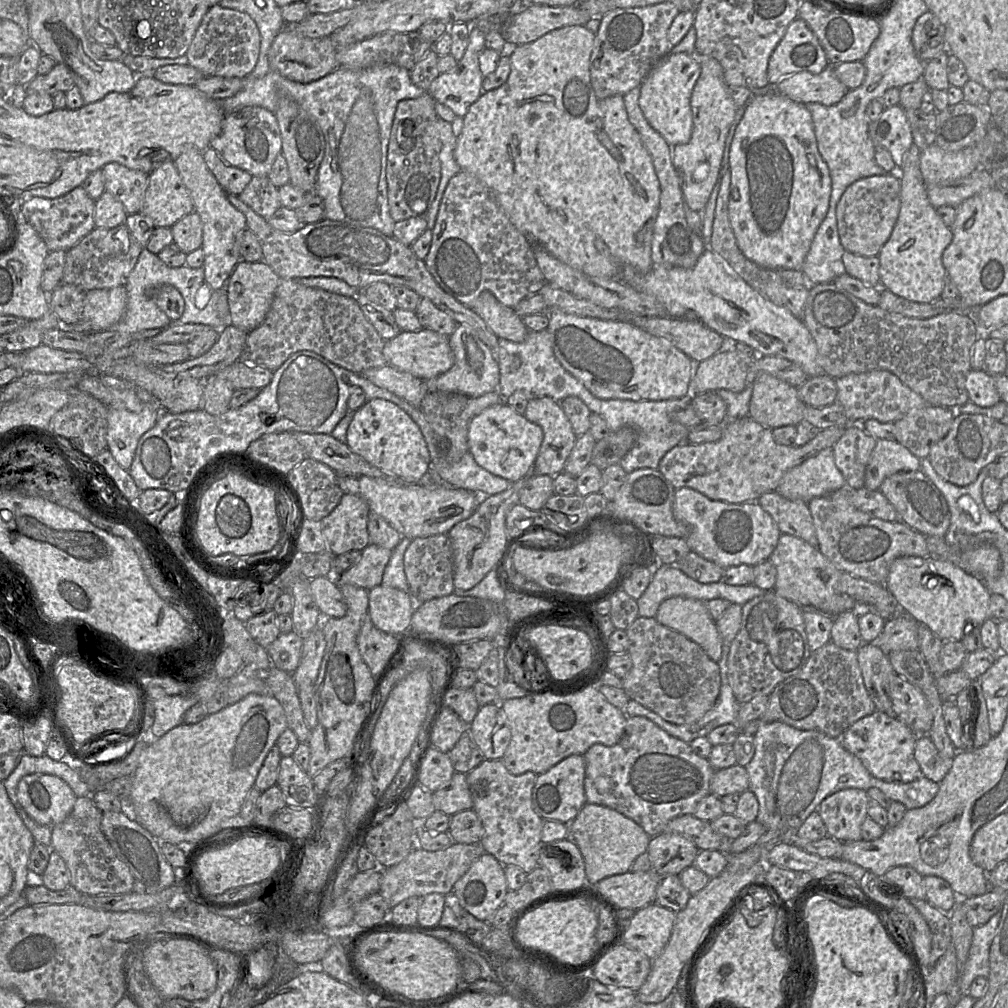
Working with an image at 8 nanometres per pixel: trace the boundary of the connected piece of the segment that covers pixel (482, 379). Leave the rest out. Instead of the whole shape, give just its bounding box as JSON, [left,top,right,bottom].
[425,324,500,397]

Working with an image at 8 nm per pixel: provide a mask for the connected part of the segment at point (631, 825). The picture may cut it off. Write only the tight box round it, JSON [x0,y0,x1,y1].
[569,803,651,885]

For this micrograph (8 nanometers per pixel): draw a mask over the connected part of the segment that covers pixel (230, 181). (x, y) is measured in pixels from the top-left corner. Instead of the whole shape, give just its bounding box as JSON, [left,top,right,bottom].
[202,149,252,195]

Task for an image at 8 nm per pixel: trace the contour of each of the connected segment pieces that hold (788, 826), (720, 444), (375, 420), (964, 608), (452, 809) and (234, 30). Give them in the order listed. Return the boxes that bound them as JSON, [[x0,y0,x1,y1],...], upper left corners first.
[[745,722,939,843],[658,416,846,503],[346,399,431,483],[884,555,991,642],[432,772,473,816],[185,5,260,78]]

